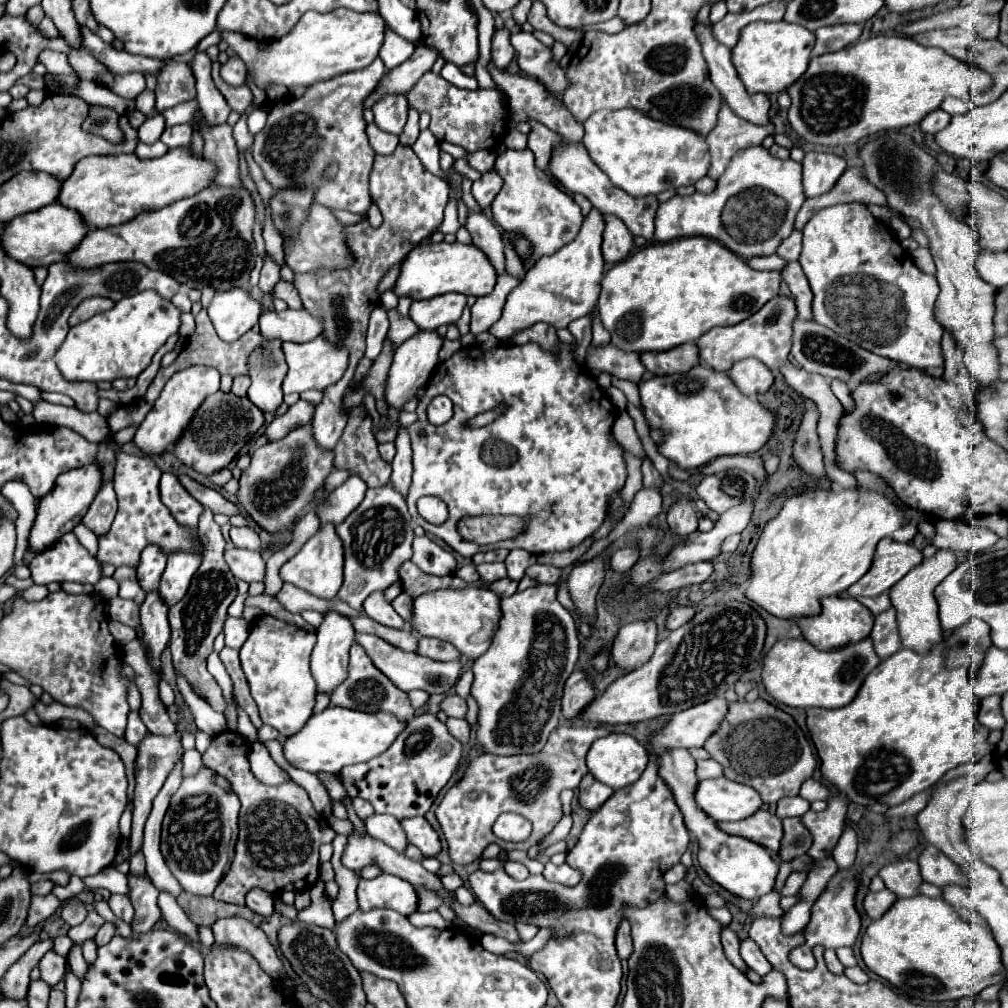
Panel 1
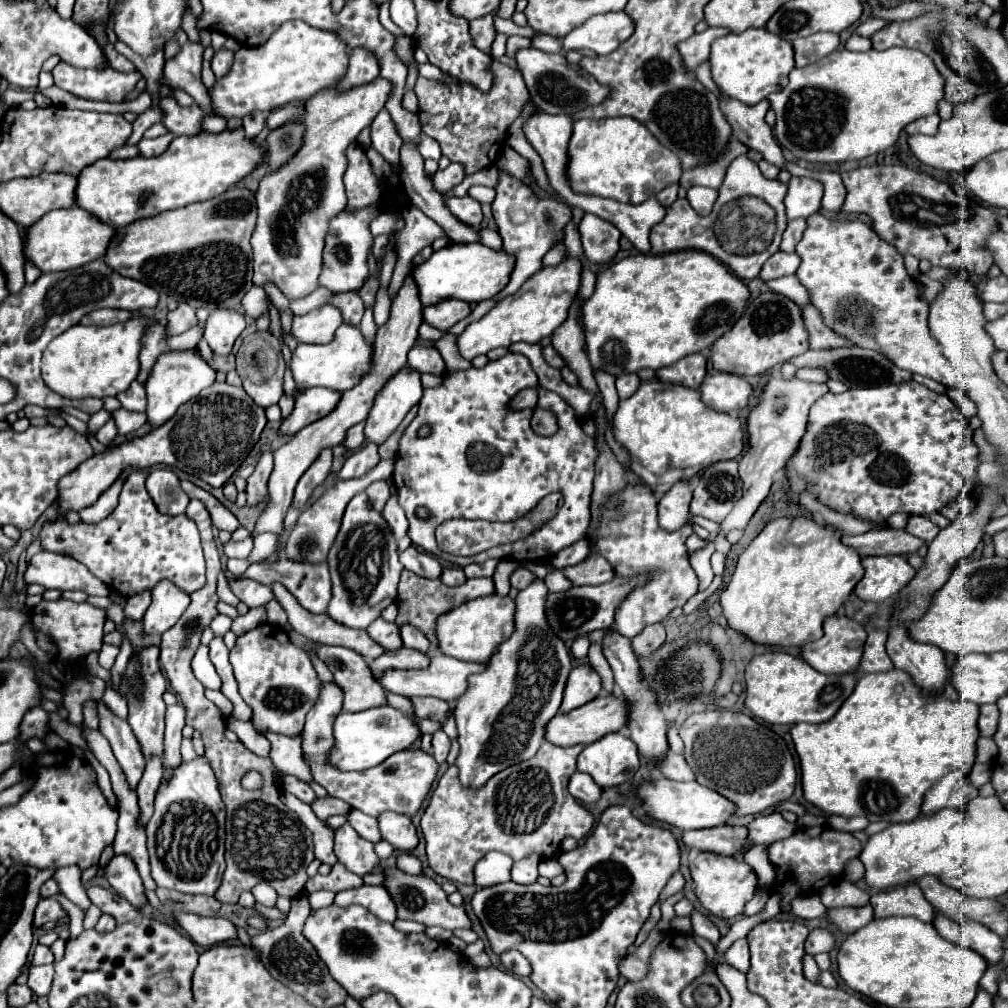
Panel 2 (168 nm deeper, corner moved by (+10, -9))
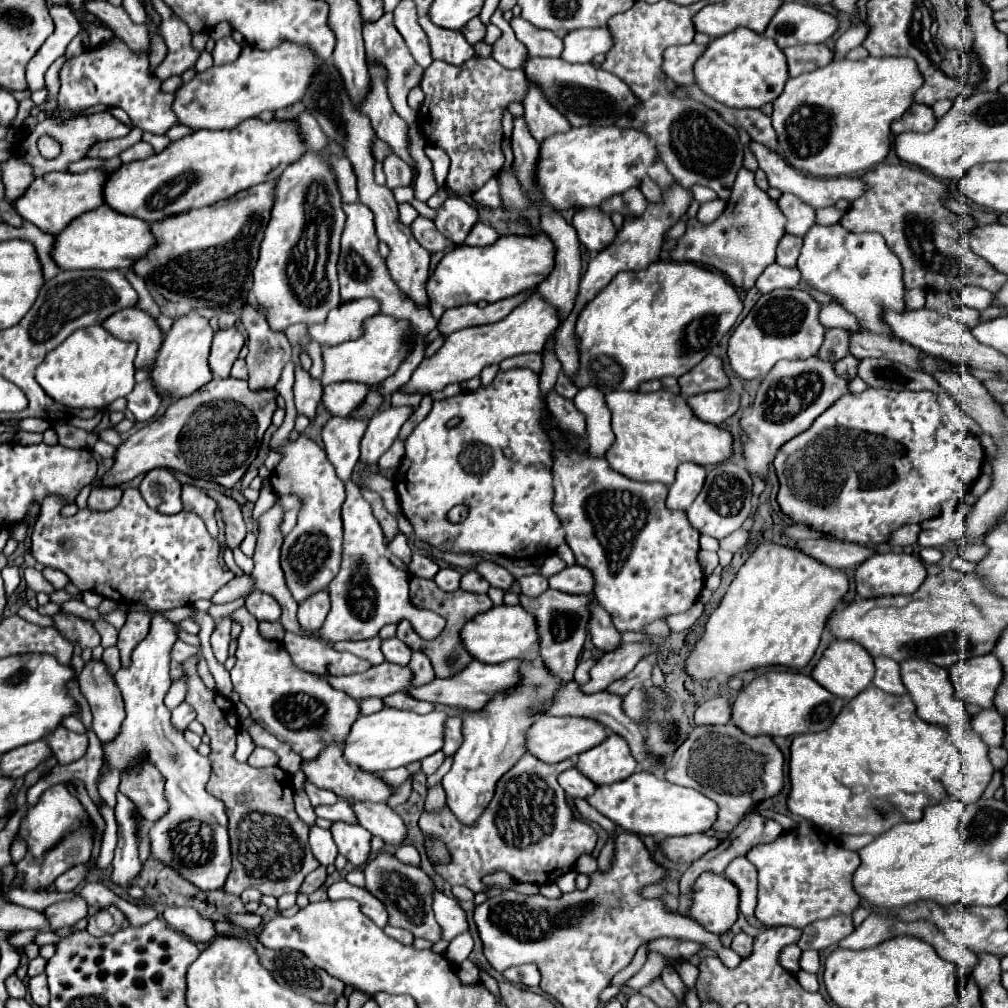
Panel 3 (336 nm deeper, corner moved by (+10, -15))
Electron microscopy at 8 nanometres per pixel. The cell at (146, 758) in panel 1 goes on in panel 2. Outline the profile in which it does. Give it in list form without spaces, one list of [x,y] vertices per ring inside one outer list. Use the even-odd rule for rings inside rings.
[[[99,702],[99,730],[109,740],[113,754],[123,768],[123,774],[127,778],[127,784],[137,792],[139,780],[145,772],[145,756],[141,752],[141,744],[137,742],[133,730],[125,720],[119,720],[115,714],[111,714],[101,702]]]

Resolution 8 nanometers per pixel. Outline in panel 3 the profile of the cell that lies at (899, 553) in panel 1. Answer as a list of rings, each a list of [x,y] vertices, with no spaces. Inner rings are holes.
[[[887,552],[887,554],[873,554],[863,564],[857,566],[855,582],[857,582],[857,594],[861,598],[873,598],[873,596],[897,596],[897,594],[913,594],[927,578],[925,566],[919,558],[905,554],[905,552]]]

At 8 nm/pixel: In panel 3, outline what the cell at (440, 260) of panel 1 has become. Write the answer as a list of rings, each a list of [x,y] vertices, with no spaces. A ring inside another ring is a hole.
[[[535,234],[535,236],[501,236],[495,244],[485,248],[471,248],[471,246],[459,246],[451,250],[435,268],[433,276],[427,280],[427,296],[429,296],[429,308],[433,316],[439,320],[445,310],[457,308],[463,304],[477,304],[481,300],[485,302],[497,302],[503,298],[517,296],[525,290],[537,290],[537,286],[551,274],[555,266],[555,246],[547,234]]]

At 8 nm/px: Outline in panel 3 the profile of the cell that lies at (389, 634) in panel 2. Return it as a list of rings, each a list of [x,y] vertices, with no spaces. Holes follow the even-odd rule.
[[[391,638],[391,640],[383,640],[383,646],[381,646],[383,654],[385,654],[385,660],[387,662],[393,662],[393,664],[399,664],[399,666],[407,666],[409,660],[411,660],[411,650],[397,638]]]

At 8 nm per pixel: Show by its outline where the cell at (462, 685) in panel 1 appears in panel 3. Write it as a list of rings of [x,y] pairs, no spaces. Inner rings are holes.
[[[453,756],[446,757],[440,768],[427,778],[427,787],[441,783],[444,775],[450,770],[453,763]]]

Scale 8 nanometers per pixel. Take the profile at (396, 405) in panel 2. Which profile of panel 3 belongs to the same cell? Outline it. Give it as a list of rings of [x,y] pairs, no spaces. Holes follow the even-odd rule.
[[[385,408],[383,412],[377,412],[369,420],[367,432],[361,440],[361,462],[367,466],[377,466],[379,458],[391,448],[401,426],[411,414],[411,408]]]

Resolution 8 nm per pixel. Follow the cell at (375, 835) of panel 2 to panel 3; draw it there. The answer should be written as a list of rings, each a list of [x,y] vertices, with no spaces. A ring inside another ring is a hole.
[[[341,798],[335,804],[331,804],[331,806],[317,806],[315,814],[317,814],[317,818],[325,818],[325,820],[331,820],[331,822],[343,820],[343,822],[355,822],[357,824],[357,820],[353,816],[353,810]]]

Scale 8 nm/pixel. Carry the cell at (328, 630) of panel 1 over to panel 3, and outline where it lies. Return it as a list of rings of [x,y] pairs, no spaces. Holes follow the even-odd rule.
[[[333,742],[329,744],[321,756],[317,756],[317,760],[311,760],[311,762],[303,762],[301,770],[305,772],[305,776],[309,780],[313,780],[313,784],[317,784],[319,788],[329,788],[331,792],[335,792],[337,796],[341,798],[355,798],[355,800],[373,800],[373,802],[385,802],[391,794],[393,794],[393,788],[389,788],[389,784],[385,786],[383,780],[377,780],[373,774],[367,774],[363,770],[355,770],[353,766],[345,764],[345,758],[343,758],[343,750],[341,750],[341,744]]]

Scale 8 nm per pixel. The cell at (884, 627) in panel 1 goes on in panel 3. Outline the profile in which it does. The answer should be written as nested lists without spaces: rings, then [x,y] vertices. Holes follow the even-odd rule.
[[[875,658],[875,678],[873,678],[873,686],[877,686],[879,690],[887,692],[887,694],[907,694],[907,688],[901,680],[901,668],[895,660],[889,658]]]

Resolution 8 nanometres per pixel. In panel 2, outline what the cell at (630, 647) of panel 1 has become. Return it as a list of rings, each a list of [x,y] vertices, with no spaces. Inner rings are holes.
[[[627,486],[623,494],[617,494],[613,502],[609,502],[609,514],[607,524],[603,526],[603,532],[597,540],[597,550],[601,556],[605,556],[609,562],[613,562],[613,568],[617,570],[617,576],[629,576],[637,574],[641,570],[653,570],[657,578],[649,582],[645,588],[637,588],[621,606],[617,608],[615,626],[617,632],[635,638],[643,632],[645,626],[661,622],[675,606],[683,606],[699,586],[699,580],[689,566],[685,554],[685,540],[691,536],[691,522],[687,522],[677,532],[665,532],[657,524],[657,498],[649,488],[631,488]]]

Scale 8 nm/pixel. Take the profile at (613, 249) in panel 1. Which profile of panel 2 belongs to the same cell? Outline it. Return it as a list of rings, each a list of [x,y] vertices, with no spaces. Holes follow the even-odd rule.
[[[585,214],[579,224],[581,234],[581,246],[589,262],[593,264],[607,264],[615,258],[619,250],[619,238],[617,228],[593,214]]]

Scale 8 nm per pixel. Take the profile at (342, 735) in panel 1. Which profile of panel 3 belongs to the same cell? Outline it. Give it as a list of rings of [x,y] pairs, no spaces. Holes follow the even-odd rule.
[[[383,708],[369,716],[361,714],[345,740],[345,760],[351,766],[363,768],[367,772],[391,770],[423,760],[443,748],[447,718],[449,716],[443,710],[433,710],[423,716],[395,708]]]

